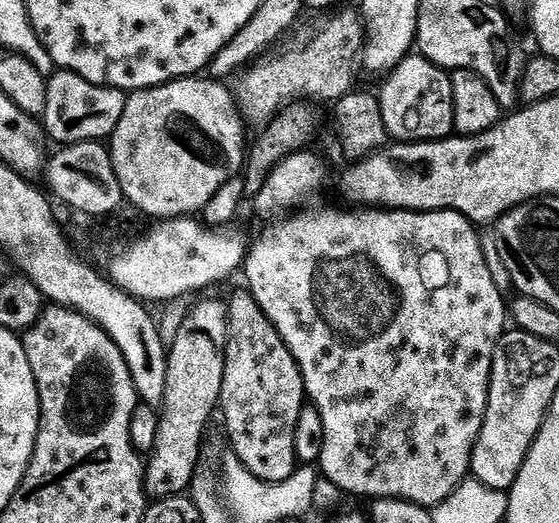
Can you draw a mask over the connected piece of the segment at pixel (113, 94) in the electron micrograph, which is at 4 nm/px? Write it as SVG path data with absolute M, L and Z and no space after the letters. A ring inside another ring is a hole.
M56 69L46 79L47 95L45 108L41 115L41 125L46 137L55 144L76 146L79 142L103 142L110 139L111 133L125 112L128 95L112 86L98 86L71 70Z

